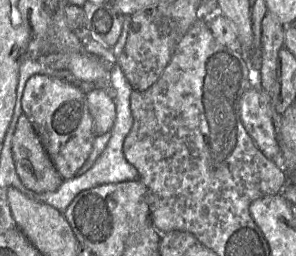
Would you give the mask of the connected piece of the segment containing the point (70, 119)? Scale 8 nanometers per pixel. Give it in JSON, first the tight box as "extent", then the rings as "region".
{"extent":[21,75,96,179],"region":[[[34,75],[25,84],[21,105],[23,114],[31,122],[62,179],[77,176],[92,151],[96,137],[86,92],[55,77]]]}

